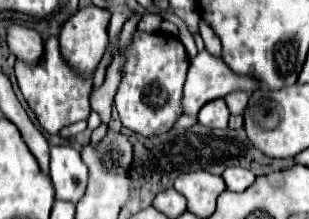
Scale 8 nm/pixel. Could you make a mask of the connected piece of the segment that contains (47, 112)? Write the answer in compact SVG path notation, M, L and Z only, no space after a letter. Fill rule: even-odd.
M56 36L46 40L44 58L38 64L28 66L28 64L16 60L16 78L18 78L18 86L20 86L24 100L28 102L28 106L32 108L40 126L46 132L58 134L60 128L88 118L88 114L90 114L88 98L92 92L92 80L82 80L78 74L74 74L70 70L70 66L62 60Z

